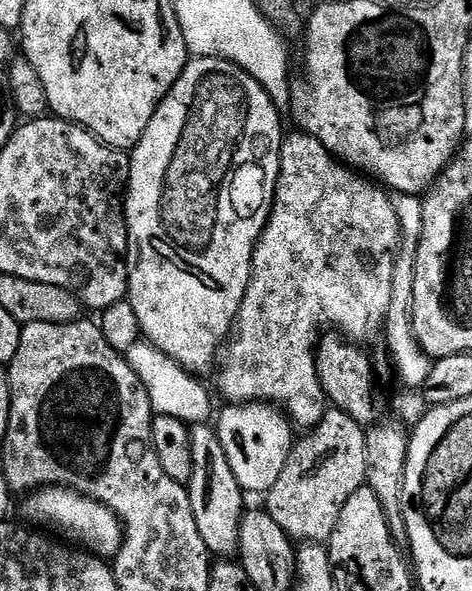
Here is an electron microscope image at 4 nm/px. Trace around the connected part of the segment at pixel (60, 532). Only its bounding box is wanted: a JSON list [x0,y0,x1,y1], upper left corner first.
[21,487,123,559]

